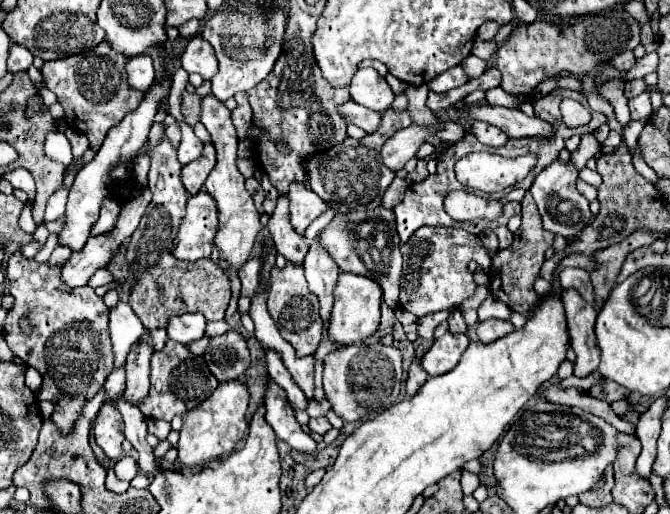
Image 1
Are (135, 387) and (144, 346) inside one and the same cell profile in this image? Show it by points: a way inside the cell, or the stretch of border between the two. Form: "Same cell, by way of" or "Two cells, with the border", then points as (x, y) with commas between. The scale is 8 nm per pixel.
Same cell, by way of (140, 371)

